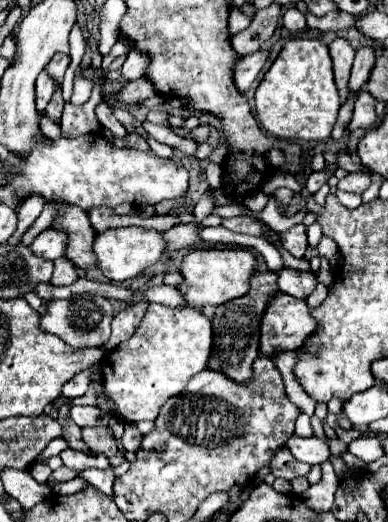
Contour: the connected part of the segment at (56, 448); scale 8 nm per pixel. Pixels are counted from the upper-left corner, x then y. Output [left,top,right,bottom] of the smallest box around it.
[37,438,69,462]

